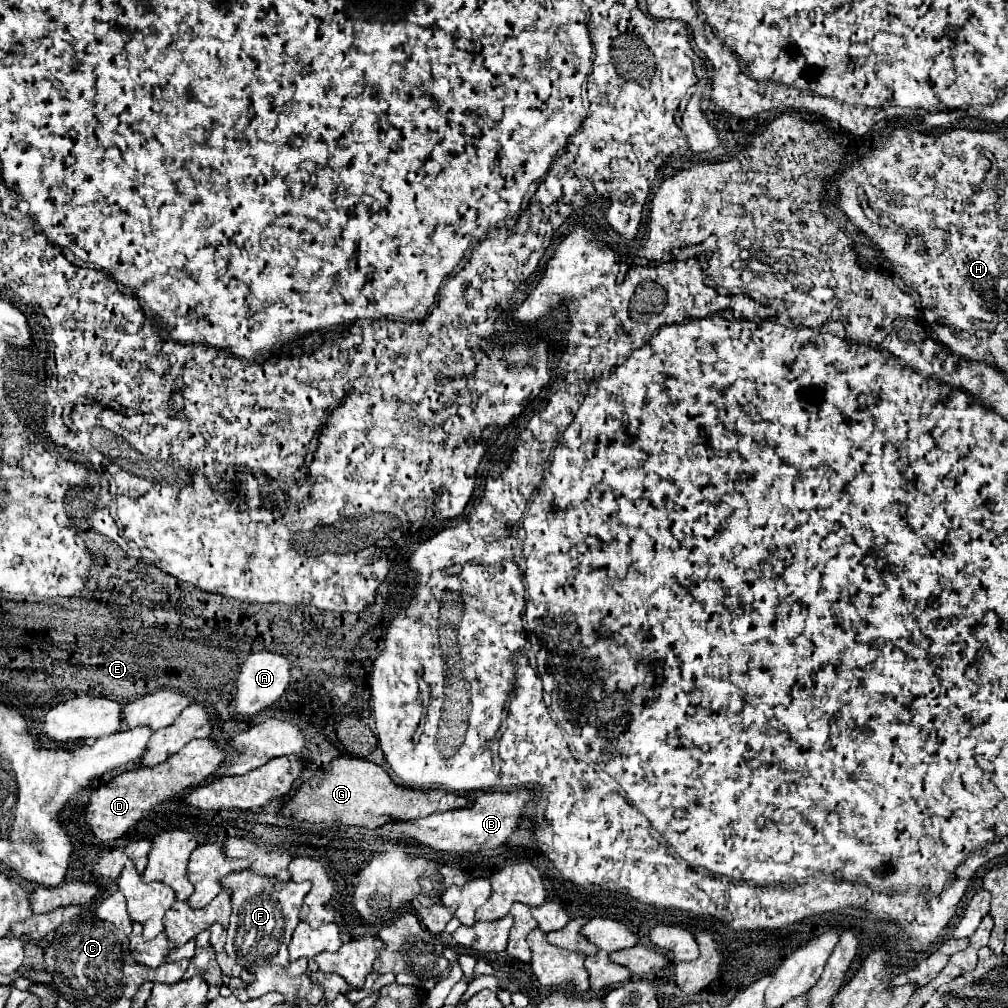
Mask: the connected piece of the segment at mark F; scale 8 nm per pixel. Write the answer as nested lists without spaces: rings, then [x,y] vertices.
[[[243,869],[239,873],[231,873],[225,877],[223,887],[233,891],[233,913],[229,923],[227,937],[227,953],[239,961],[243,967],[257,967],[265,963],[289,963],[287,945],[295,925],[299,923],[299,913],[303,899],[311,891],[311,883],[295,883],[295,881],[279,881],[277,877],[259,875],[251,869]]]

